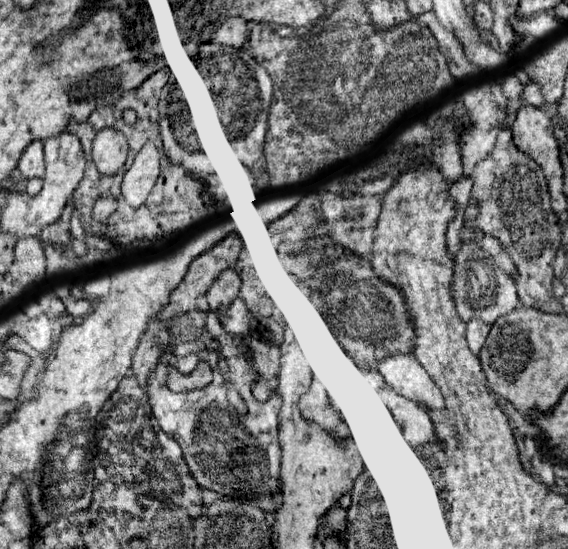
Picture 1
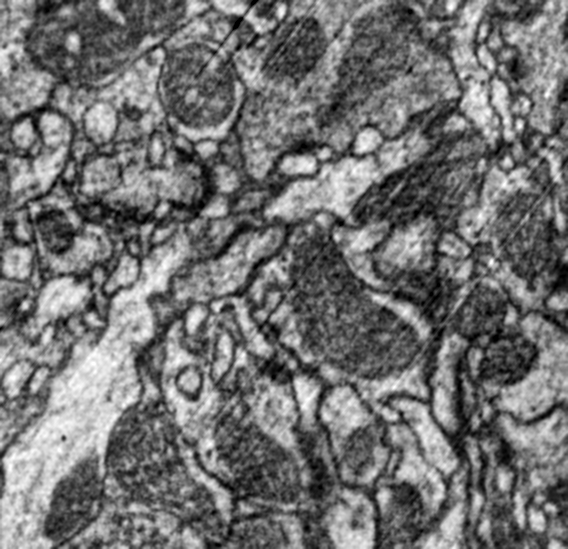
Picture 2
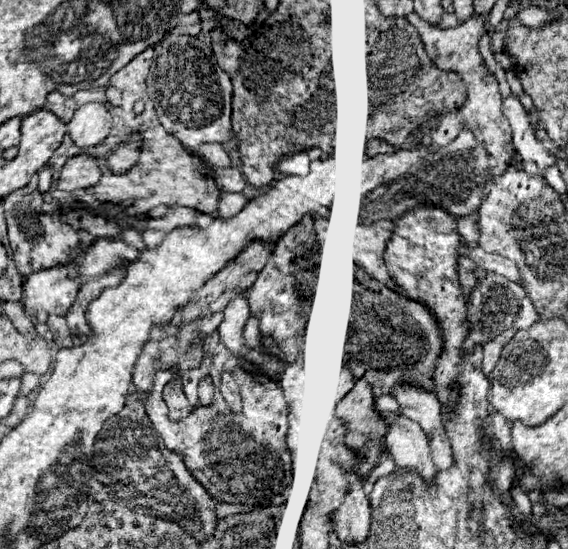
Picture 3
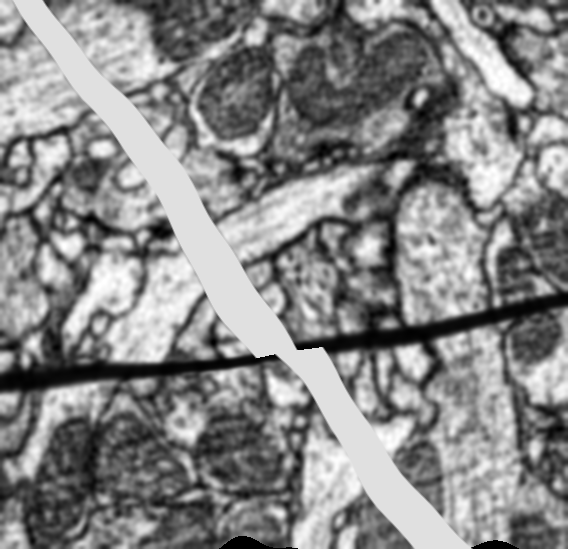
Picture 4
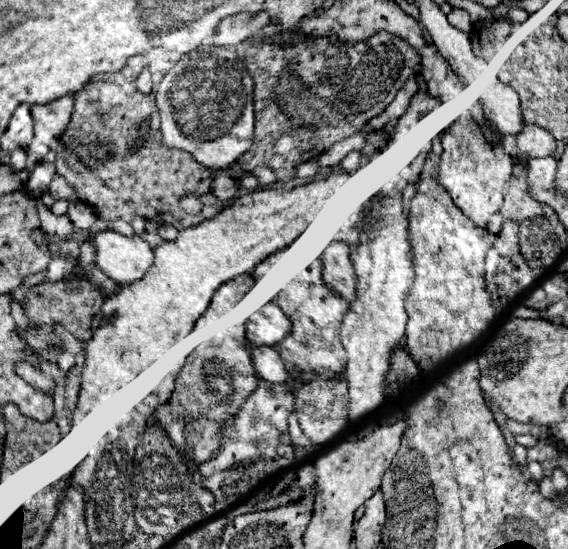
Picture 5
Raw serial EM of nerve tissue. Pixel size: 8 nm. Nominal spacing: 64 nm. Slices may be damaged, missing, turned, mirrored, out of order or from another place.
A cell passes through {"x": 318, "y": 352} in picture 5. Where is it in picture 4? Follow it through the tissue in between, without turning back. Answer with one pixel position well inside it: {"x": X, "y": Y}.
{"x": 313, "y": 329}

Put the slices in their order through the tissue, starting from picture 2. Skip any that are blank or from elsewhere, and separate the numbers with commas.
2, 3, 1, 4, 5

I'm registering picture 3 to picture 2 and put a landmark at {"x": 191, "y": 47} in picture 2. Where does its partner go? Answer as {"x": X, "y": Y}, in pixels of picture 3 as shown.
{"x": 175, "y": 44}

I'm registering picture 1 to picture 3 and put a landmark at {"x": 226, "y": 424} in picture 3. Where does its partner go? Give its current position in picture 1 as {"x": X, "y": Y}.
{"x": 217, "y": 404}

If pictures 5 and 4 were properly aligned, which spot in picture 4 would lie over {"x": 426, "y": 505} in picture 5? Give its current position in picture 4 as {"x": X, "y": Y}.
{"x": 433, "y": 495}

